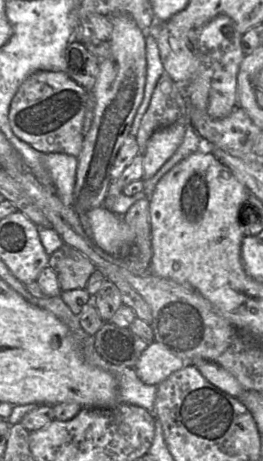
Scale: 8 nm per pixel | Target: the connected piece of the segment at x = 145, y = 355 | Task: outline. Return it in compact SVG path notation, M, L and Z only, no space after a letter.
M154 341L142 352L134 370L143 383L157 386L185 365L183 359Z

